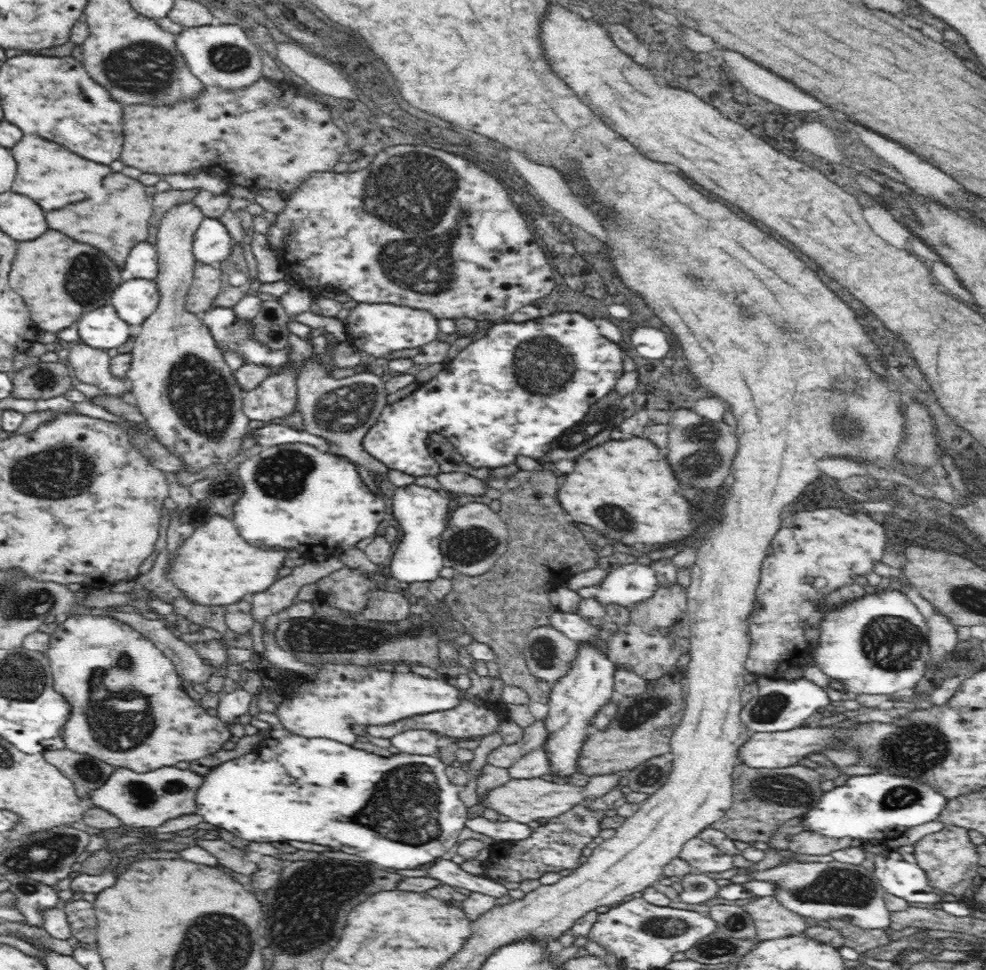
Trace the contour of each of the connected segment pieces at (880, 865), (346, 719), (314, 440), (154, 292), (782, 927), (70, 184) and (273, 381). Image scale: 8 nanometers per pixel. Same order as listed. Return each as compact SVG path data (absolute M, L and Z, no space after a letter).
M917 842L890 849L885 847L879 855L874 855L873 874L885 891L902 898L910 904L947 902L949 897L929 886L924 871L920 869L913 850Z
M308 662L315 671L313 678L305 674L297 674L287 668L280 668L273 665L277 675L271 677L271 681L278 682L282 687L282 702L273 710L284 729L291 733L306 738L330 738L336 742L344 742L345 745L354 744L356 735L352 726L384 726L388 722L398 722L403 718L410 718L416 715L430 714L450 710L459 706L463 693L454 685L440 680L426 678L412 672L387 672L379 669L376 664L360 666L359 664L330 664L329 662Z
M274 424L264 426L258 430L257 442L262 447L274 446L274 444L290 444L292 442L305 442L318 448L326 448L324 439L316 437L308 432L297 431L287 425Z
M126 277L112 291L112 306L124 322L142 324L159 304L157 282L152 279Z
M766 896L748 902L748 904L744 904L742 908L746 910L751 915L752 920L754 920L757 931L756 939L759 940L756 946L765 941L775 941L786 936L802 934L802 932L805 932L808 927L804 917L792 911L788 911L778 899L772 896Z
M24 136L12 148L12 154L18 162L18 176L14 180L12 192L30 196L46 212L62 210L68 204L82 204L86 200L102 204L112 194L114 186L108 186L108 176L114 173L108 166L80 158L74 152L54 142L44 142L44 138Z
M296 371L268 377L253 390L246 391L244 412L250 421L286 419L297 408Z

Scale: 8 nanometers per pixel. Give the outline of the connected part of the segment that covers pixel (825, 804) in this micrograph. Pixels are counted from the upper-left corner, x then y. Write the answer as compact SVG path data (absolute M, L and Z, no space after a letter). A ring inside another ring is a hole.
M888 774L872 776L851 776L845 785L825 792L808 810L803 824L824 837L858 838L867 840L878 838L886 842L892 837L902 835L912 826L937 820L947 805L948 798L928 784Z

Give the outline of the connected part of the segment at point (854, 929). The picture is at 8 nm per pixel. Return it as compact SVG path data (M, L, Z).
M831 918L824 927L838 928L845 937L845 946L853 948L857 953L866 952L870 948L886 946L892 942L891 936L882 928L864 929L856 926L850 918Z

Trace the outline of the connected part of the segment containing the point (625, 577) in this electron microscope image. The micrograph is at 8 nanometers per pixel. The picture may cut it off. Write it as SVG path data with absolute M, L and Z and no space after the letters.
M626 564L612 569L600 588L582 587L575 592L582 599L597 598L604 604L632 606L636 602L648 601L655 594L659 584L656 573L650 564Z

